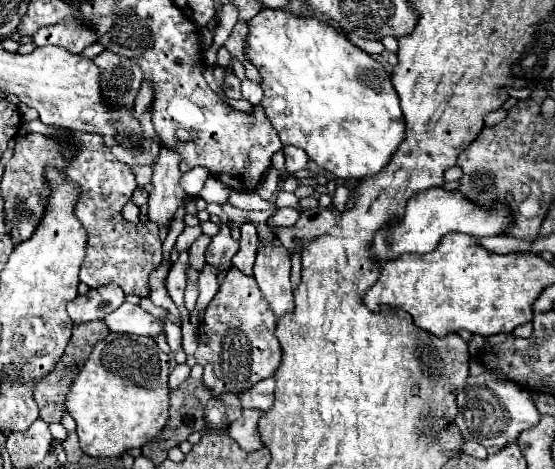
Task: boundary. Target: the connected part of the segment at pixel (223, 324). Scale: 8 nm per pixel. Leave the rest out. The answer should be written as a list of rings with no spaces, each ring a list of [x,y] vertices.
[[[230,268],[226,278],[212,298],[204,312],[204,324],[198,328],[198,350],[194,354],[196,362],[204,368],[202,382],[212,392],[210,402],[206,404],[206,422],[208,428],[226,430],[226,410],[222,404],[222,394],[242,394],[252,384],[274,376],[282,362],[280,342],[274,334],[276,316],[268,310],[268,304],[262,300],[262,292],[252,276],[244,276],[238,268]]]

